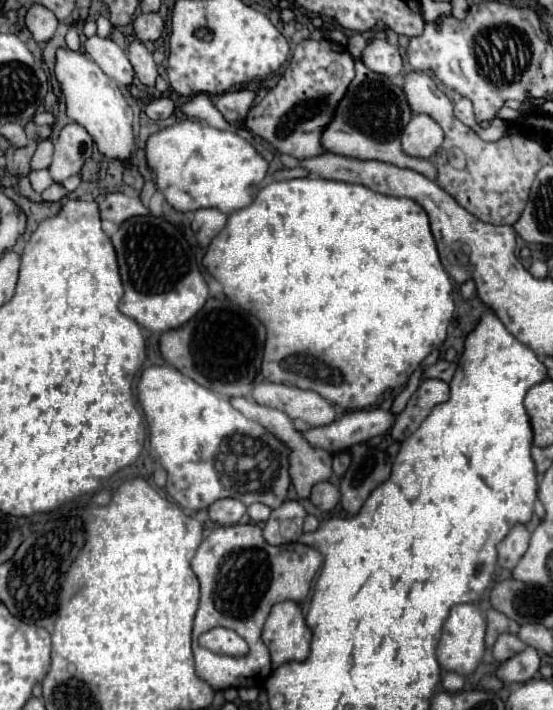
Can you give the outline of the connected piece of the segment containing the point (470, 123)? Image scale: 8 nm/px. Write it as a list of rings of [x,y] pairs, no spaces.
[[[460,98],[456,104],[454,104],[454,116],[460,120],[460,122],[464,122],[468,128],[472,128],[472,130],[480,130],[480,126],[476,124],[476,120],[474,120],[474,112],[472,112],[472,102],[468,100],[468,98]]]

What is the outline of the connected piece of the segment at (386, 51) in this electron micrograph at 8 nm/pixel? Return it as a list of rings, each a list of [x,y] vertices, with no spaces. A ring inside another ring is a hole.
[[[372,40],[362,52],[362,62],[372,70],[384,76],[398,76],[404,70],[402,56],[396,46],[386,40]]]

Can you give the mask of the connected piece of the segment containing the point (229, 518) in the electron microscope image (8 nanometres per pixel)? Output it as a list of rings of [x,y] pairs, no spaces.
[[[224,498],[224,500],[216,500],[210,508],[208,508],[208,516],[212,522],[216,524],[236,524],[246,512],[246,506],[234,498]]]

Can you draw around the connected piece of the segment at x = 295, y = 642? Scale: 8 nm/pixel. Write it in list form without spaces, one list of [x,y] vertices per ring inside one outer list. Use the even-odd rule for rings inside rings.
[[[292,600],[274,604],[264,624],[262,640],[270,648],[274,668],[290,660],[306,660],[310,652],[312,630],[306,624],[302,608]]]

